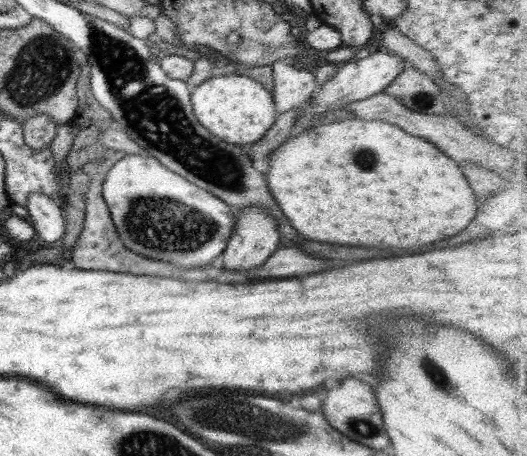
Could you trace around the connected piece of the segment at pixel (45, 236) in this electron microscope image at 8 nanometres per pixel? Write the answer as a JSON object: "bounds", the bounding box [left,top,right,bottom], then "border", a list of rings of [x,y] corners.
{"bounds":[25,193,65,242],"border":[[[32,193],[28,195],[25,207],[35,232],[42,240],[56,242],[63,237],[65,220],[60,202],[40,193]]]}

